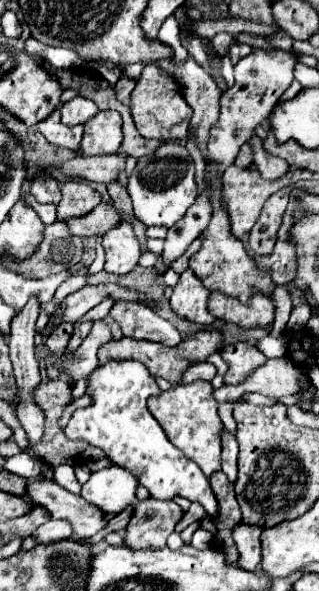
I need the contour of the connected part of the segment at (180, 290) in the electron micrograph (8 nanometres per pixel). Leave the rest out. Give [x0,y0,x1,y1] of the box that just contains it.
[170,269,214,325]

